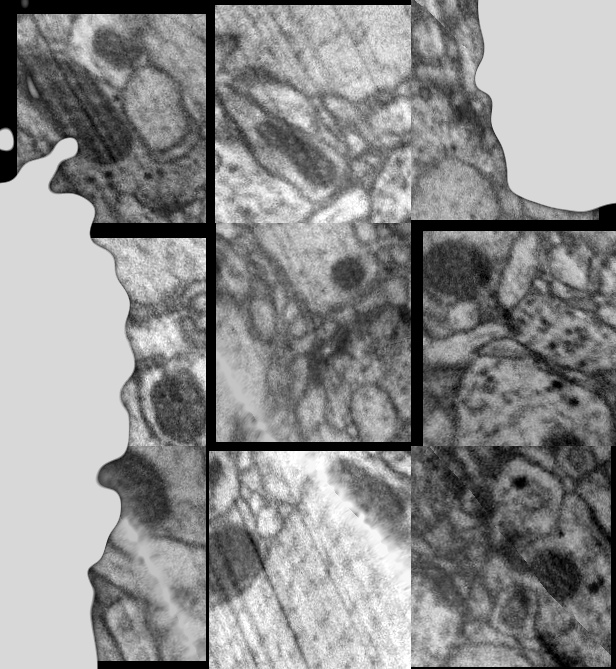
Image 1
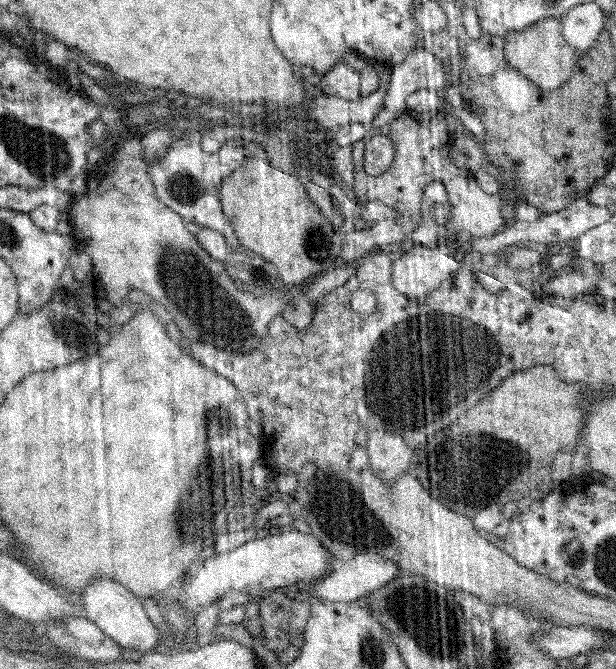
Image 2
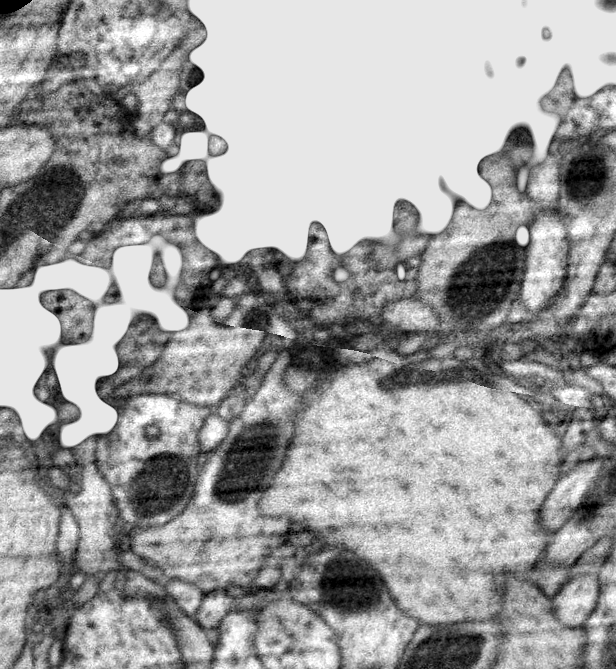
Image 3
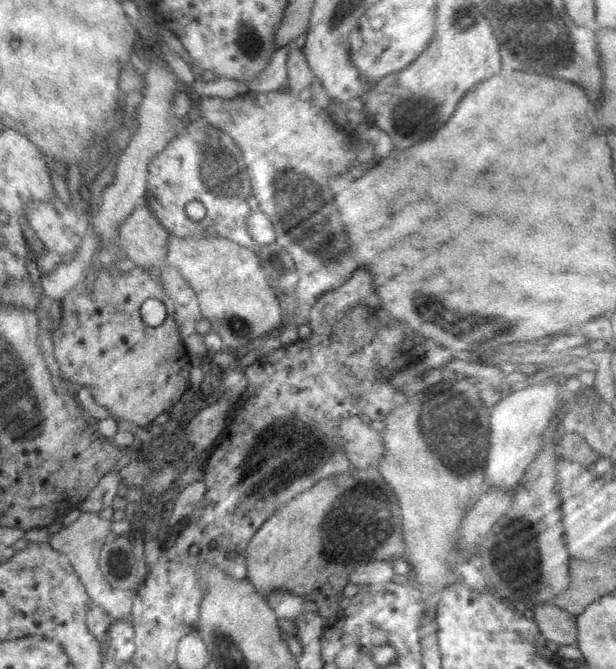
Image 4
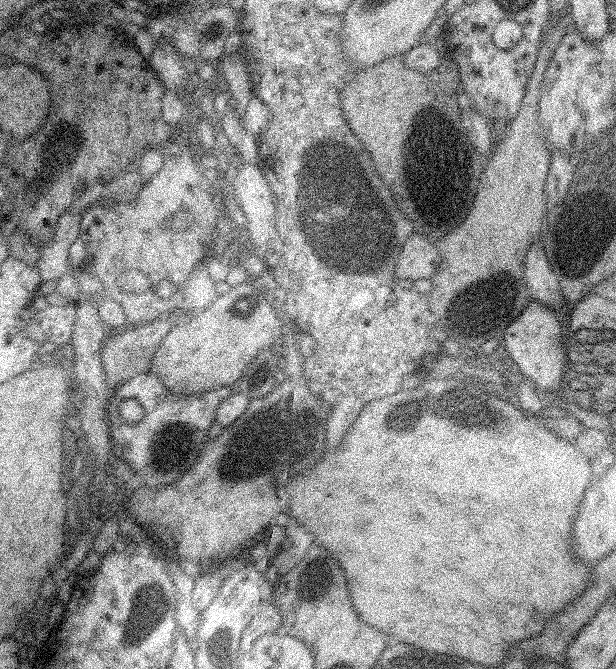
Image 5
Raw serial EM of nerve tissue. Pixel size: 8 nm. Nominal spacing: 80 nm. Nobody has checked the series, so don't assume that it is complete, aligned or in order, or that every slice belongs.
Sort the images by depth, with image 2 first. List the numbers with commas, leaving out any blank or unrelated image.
2, 5, 4, 3, 1

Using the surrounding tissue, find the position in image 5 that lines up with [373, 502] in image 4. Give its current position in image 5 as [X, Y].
[442, 209]

